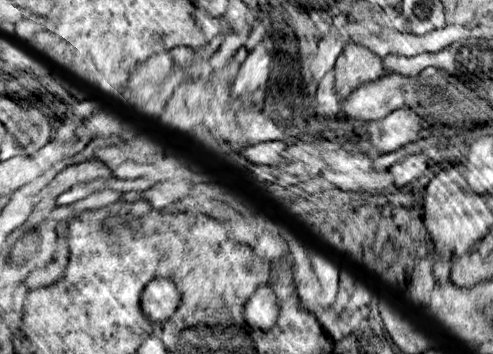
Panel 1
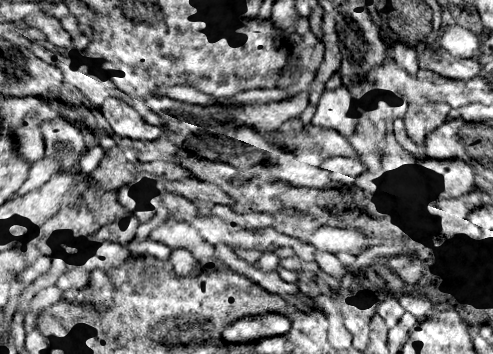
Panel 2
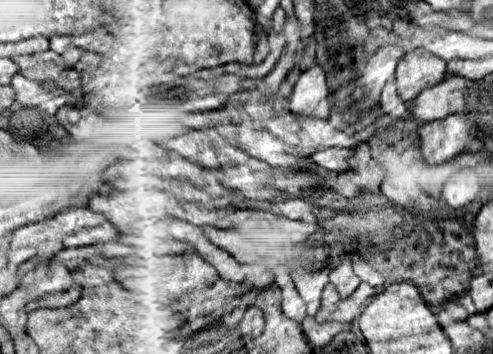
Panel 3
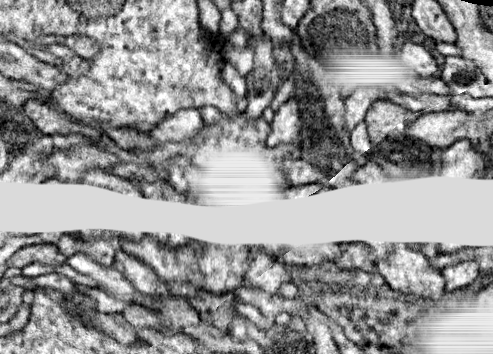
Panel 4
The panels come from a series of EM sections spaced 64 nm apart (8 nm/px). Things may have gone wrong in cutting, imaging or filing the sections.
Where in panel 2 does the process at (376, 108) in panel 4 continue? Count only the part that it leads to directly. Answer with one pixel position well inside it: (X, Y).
(421, 119)

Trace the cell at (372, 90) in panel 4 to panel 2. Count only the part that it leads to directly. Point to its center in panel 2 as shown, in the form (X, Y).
(371, 130)

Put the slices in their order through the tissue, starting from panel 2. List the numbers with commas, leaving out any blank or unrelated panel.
2, 3, 1, 4

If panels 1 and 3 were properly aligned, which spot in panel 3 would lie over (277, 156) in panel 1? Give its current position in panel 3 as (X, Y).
(346, 163)

